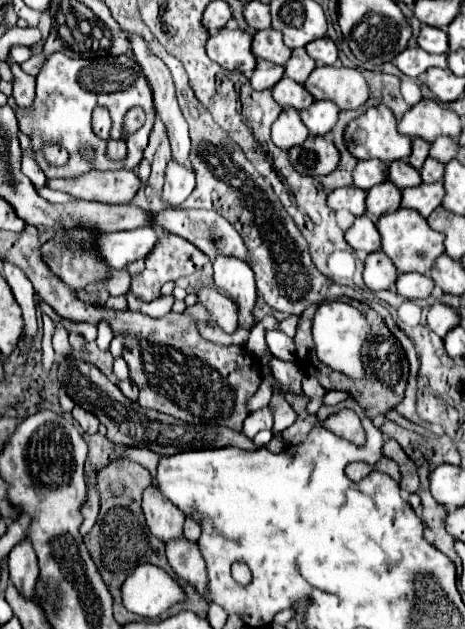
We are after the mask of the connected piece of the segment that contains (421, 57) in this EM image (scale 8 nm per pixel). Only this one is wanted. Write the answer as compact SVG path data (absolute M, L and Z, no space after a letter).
M406 48L404 52L400 52L396 58L394 58L394 64L398 66L400 72L404 72L406 76L412 76L412 78L418 78L422 76L428 68L432 66L438 66L438 68L448 68L446 64L446 54L430 54L422 48Z

